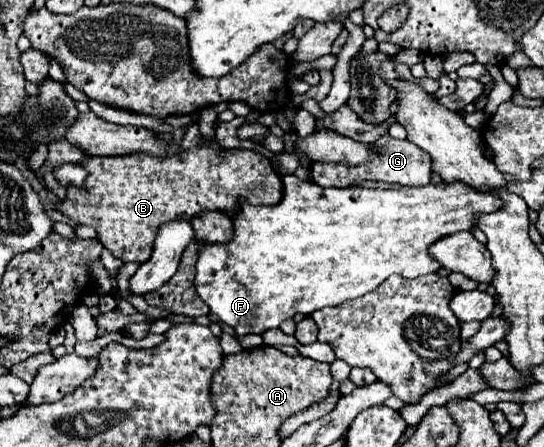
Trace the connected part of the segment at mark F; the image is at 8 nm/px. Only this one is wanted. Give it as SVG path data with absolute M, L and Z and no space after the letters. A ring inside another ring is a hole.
M285 175L283 177L283 199L279 205L275 207L253 207L247 201L241 201L241 209L233 215L233 225L235 225L235 235L227 245L203 245L199 243L199 261L197 261L197 277L195 277L195 289L199 293L199 297L209 305L211 313L215 313L223 323L227 323L229 327L235 329L235 333L241 335L249 335L249 333L265 333L267 329L275 329L279 327L285 319L295 317L297 313L313 313L317 309L323 307L333 307L333 305L341 305L347 299L355 299L361 297L373 289L377 289L389 275L401 275L405 279L415 279L419 275L429 275L441 269L441 263L431 257L429 247L447 237L453 235L457 231L471 231L477 225L477 215L479 213L493 213L499 211L505 205L505 201L499 197L499 193L495 189L471 189L469 185L461 183L461 181L453 181L453 183L445 183L441 181L439 185L425 185L425 187L397 187L397 189L367 189L367 187L347 187L347 189L325 189L319 187L317 183L309 183L309 181L301 181L295 175Z

